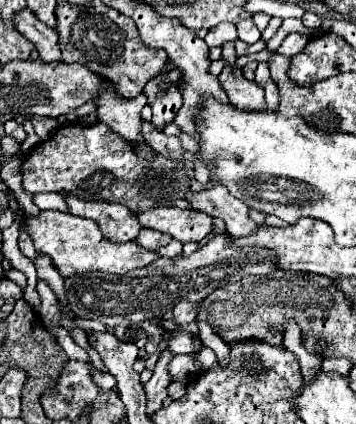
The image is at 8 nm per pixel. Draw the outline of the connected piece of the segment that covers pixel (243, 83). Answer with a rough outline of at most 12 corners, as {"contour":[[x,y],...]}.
{"contour":[[233,43],[223,45],[219,83],[239,111],[267,111],[263,89],[235,67]]}

